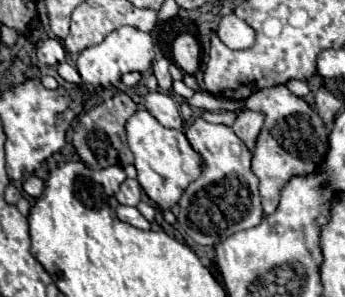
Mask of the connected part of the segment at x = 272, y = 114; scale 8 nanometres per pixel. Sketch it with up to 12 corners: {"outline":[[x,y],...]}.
{"outline":[[285,85],[245,107],[265,123],[253,151],[263,211],[327,153],[319,115]]}

